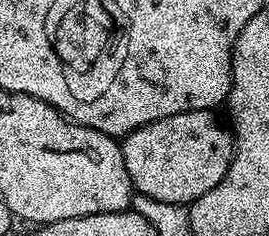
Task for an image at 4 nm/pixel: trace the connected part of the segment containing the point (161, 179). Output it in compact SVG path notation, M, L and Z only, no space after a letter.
M183 111L142 125L123 136L126 173L143 198L190 205L202 193L210 193L226 169L230 169L234 136L212 111Z

